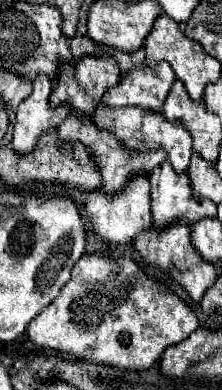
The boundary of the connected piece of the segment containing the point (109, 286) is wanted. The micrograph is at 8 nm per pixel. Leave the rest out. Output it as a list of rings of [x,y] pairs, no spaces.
[[[82,254],[70,280],[58,296],[28,326],[28,336],[38,348],[52,348],[70,356],[106,364],[120,370],[146,370],[160,354],[200,328],[196,312],[170,288],[146,274],[128,256]]]

